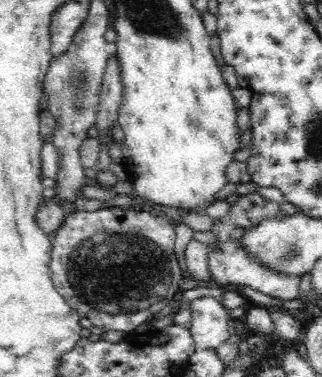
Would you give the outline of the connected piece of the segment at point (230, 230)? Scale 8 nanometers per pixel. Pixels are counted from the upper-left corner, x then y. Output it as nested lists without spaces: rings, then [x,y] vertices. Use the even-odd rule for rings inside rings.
[[[255,192],[247,196],[240,196],[236,202],[231,204],[230,212],[226,216],[220,219],[215,218],[214,227],[210,231],[217,235],[217,246],[215,248],[208,248],[207,246],[212,280],[228,289],[232,289],[234,286],[247,286],[273,297],[273,299],[291,301],[302,298],[299,288],[301,278],[278,274],[275,270],[264,266],[260,260],[250,258],[241,245],[241,238],[249,228],[257,226],[265,218],[282,218],[283,216],[286,216],[286,214],[281,211],[279,203],[267,200],[261,194]]]

